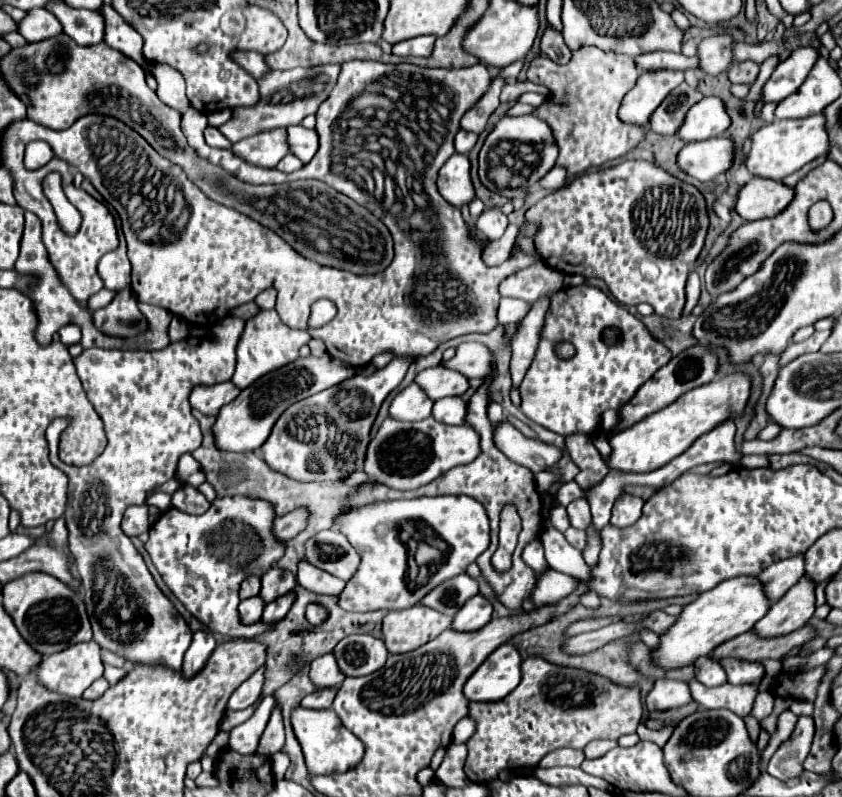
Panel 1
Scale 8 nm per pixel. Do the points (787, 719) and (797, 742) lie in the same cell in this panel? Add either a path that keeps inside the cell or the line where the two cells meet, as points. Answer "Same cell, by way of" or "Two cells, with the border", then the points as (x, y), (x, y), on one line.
Two cells, with the border (765, 771), (767, 764), (780, 746), (780, 743), (786, 741), (792, 734), (796, 726), (797, 717)

